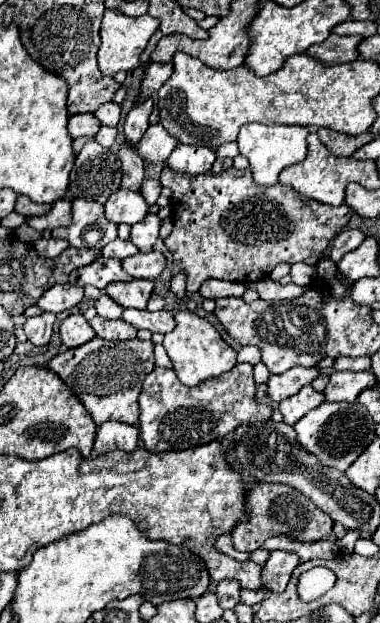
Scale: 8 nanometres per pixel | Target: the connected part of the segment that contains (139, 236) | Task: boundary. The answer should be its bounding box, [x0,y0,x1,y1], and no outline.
[130,214,160,252]

